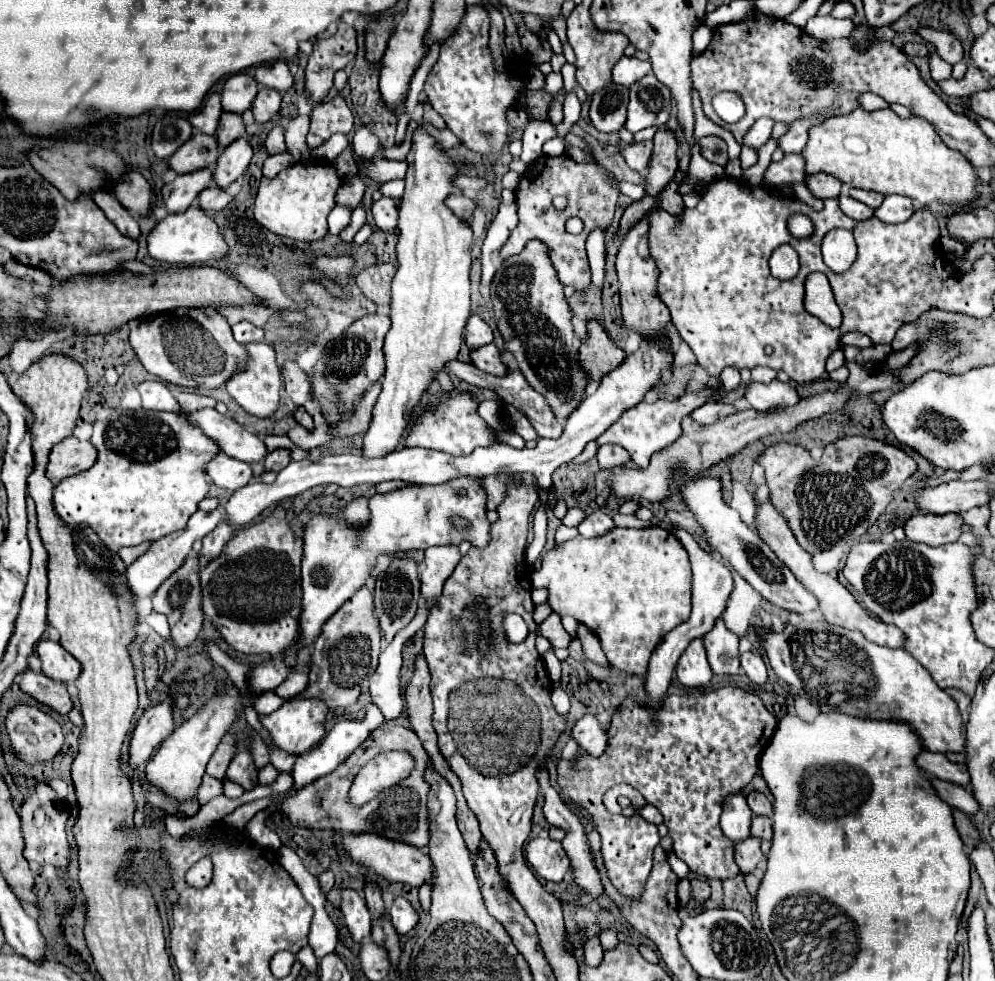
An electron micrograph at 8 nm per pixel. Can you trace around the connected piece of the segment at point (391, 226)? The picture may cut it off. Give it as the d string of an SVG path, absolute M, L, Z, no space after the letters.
M381 198L381 200L371 204L371 216L373 216L377 228L383 230L383 232L395 230L395 226L397 226L397 212L399 210L395 206L395 200L391 200L391 198Z

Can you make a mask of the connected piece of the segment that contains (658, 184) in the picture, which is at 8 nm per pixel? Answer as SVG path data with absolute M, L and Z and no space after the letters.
M665 128L653 138L653 156L645 176L645 192L647 196L661 196L665 186L675 178L677 172L677 142L671 132Z

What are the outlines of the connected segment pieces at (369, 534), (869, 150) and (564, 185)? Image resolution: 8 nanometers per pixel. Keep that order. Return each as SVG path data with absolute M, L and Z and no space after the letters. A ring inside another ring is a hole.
M459 476L441 486L429 484L409 484L399 490L387 494L375 494L369 498L369 520L363 526L349 526L343 516L335 514L313 514L305 526L303 542L305 554L301 562L301 586L303 586L303 612L301 612L301 642L285 652L283 658L291 660L269 660L261 662L251 672L251 690L265 692L275 690L291 670L293 656L299 654L301 648L313 644L313 640L321 634L321 628L333 612L339 610L359 588L367 584L371 578L377 558L381 554L395 556L399 552L425 550L427 546L459 546L463 540L471 542L475 548L489 546L491 522L487 520L487 494L483 488L483 478ZM455 488L465 490L465 496L453 496ZM451 516L463 516L471 522L467 532L455 532L451 528Z
M857 108L851 114L833 116L819 126L811 126L809 142L801 156L805 160L805 174L815 174L805 178L805 186L821 200L837 198L841 182L881 194L909 196L925 206L933 200L967 206L977 196L975 186L979 182L967 158L947 148L927 120L915 116L899 118L891 108L875 112ZM851 138L859 138L863 142L861 148L853 148ZM817 172L825 172L835 178Z
M565 154L563 156L541 156L537 162L533 162L531 168L521 176L519 186L515 188L519 224L515 226L509 240L501 248L501 258L519 254L519 250L523 250L529 240L541 240L547 246L549 260L559 276L559 282L563 286L573 286L577 292L583 292L591 282L589 262L585 254L585 238L595 226L607 230L607 226L611 224L613 212L615 212L617 196L619 196L617 188L613 188L607 182L607 178L609 178L609 172L603 166L577 164ZM555 196L567 198L565 210L557 210L553 206ZM569 216L579 216L585 222L585 228L581 234L571 236L565 232L565 220Z

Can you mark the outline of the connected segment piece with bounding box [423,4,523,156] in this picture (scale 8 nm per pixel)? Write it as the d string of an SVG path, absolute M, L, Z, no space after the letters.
M467 6L459 28L443 42L439 60L429 72L423 88L447 128L465 148L479 152L481 156L501 154L509 144L513 128L507 120L507 110L517 102L517 90L511 86L511 76L523 76L519 72L521 60L517 58L511 62L513 68L495 68L495 58L489 48L489 24L489 12L483 6Z

